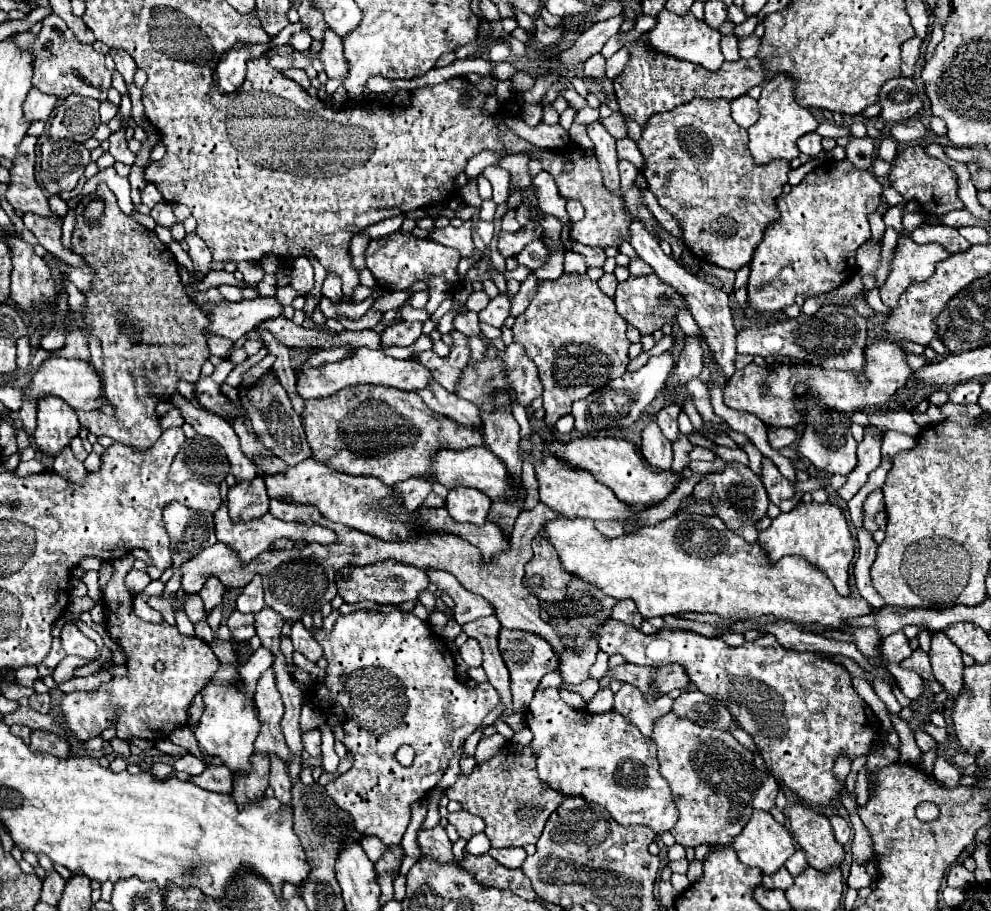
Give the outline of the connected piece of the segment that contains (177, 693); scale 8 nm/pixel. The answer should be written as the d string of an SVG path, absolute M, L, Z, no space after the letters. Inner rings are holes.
M129 552L119 560L113 560L115 572L105 588L105 624L107 630L111 634L111 638L127 652L127 666L129 666L129 676L125 678L113 678L109 684L101 686L97 692L93 694L85 694L85 692L73 692L73 694L65 694L61 700L61 716L67 722L67 730L73 734L75 742L87 742L89 738L97 736L101 730L105 730L105 726L109 726L109 722L113 722L113 718L117 720L117 738L121 740L129 740L129 738L145 738L151 742L157 740L165 740L171 736L173 730L185 726L189 722L189 706L193 696L213 678L213 674L219 668L219 660L213 654L211 646L205 644L203 640L195 638L195 636L183 636L177 632L175 626L169 626L167 622L145 622L141 618L137 618L131 610L131 602L133 602L133 594L125 588L125 574L133 568L133 560L135 556ZM161 660L165 662L165 672L157 674L153 664Z

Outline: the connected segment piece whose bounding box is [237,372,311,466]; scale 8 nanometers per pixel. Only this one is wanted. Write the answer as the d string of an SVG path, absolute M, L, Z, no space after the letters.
M269 372L261 376L261 380L249 388L237 388L239 390L239 400L241 406L247 412L247 418L251 420L251 426L255 430L255 434L259 436L259 440L265 444L265 448L273 450L275 456L279 456L281 460L285 460L285 464L295 466L299 460L305 460L311 456L309 444L305 440L305 430L301 426L301 418L299 414L293 410L293 404L285 392L285 388L279 384L279 380L275 376L271 376Z

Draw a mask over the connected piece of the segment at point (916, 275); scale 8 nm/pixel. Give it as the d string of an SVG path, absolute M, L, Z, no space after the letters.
M903 212L903 232L899 234L899 242L897 242L897 248L893 250L893 256L889 260L891 264L891 270L887 274L887 280L883 282L883 286L879 288L881 292L881 300L889 306L889 308L897 308L899 304L899 296L915 282L915 284L921 284L925 280L929 280L935 272L935 264L949 258L949 252L945 248L941 248L939 244L915 244L909 234L905 232L911 232L913 228L917 228L919 224L923 222L923 216L921 212L915 212L915 214L909 214L909 212Z

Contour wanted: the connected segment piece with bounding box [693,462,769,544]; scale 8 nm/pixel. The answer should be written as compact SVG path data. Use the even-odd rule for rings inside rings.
M731 462L721 474L709 474L705 480L695 484L693 496L697 500L709 500L709 504L713 504L715 514L725 522L725 526L743 536L747 542L757 542L757 522L765 516L767 506L769 506L769 498L765 492L765 486L761 484L761 478L757 474L753 474L747 466Z

